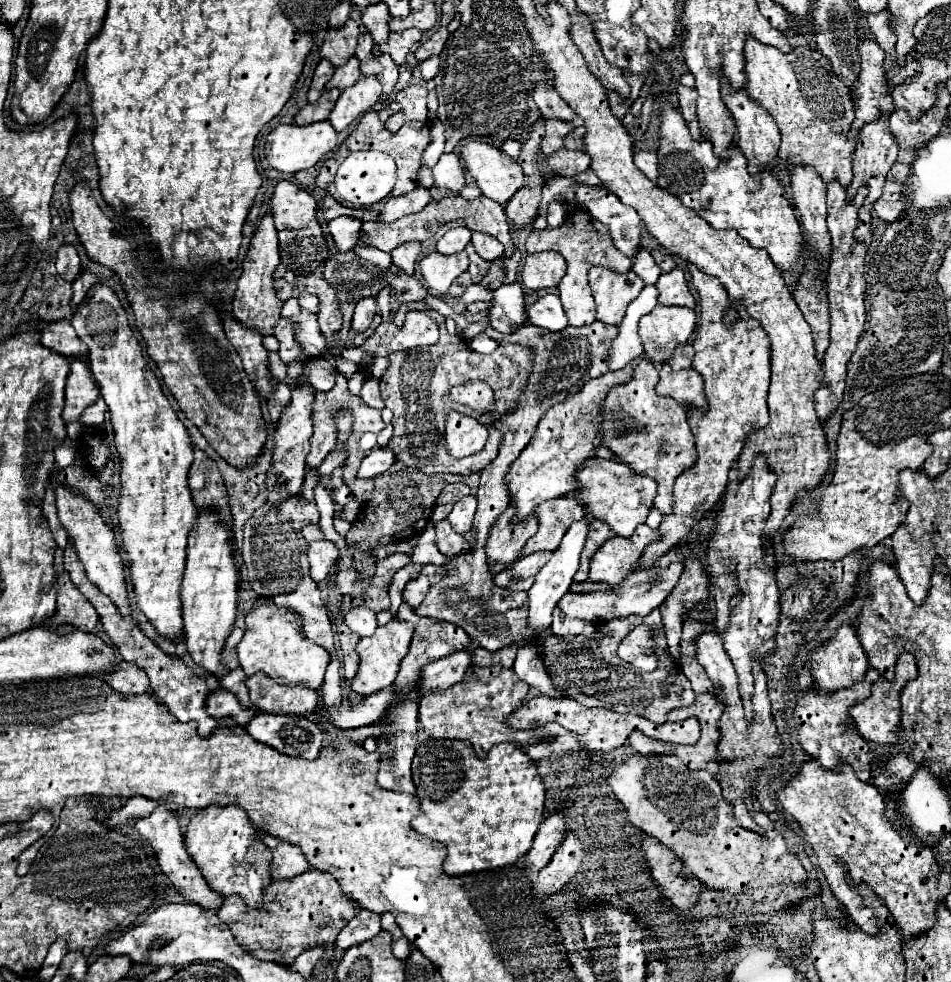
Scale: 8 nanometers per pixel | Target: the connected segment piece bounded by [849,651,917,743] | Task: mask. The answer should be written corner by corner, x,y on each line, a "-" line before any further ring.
901,651
899,657
897,657
893,681
887,681
885,677
877,677
877,681
873,681
873,685
871,685
869,697
849,709
849,715
857,723
857,729
859,729
859,733
861,733
863,739
875,741
875,743
895,743
897,741
897,723
899,723
899,709
901,709
899,695
901,695
903,685
907,681
915,679
915,675
917,675
915,657
911,653

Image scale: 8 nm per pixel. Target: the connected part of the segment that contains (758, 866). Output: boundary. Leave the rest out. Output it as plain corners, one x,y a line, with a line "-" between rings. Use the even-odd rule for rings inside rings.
635,753
627,761
615,765
607,781
615,797
623,803
629,821
671,851
675,849
677,859
683,863
683,875
695,875
711,889
743,893
753,885
803,883
807,879
799,859
787,851
785,839
775,831
771,819
755,811
751,797
745,805
753,821
765,831
763,835
735,825
715,777
707,771
685,767
677,755
-
723,811
727,811
727,827
723,827

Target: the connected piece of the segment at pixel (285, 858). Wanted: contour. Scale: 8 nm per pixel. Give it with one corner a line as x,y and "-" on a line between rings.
257,831
257,837
263,841
263,845
267,845
273,853
273,859
269,863
271,867
271,875
275,877
295,877
303,871
309,871
309,863
305,859
305,855
299,851
299,847
281,841
275,835
269,835
265,831

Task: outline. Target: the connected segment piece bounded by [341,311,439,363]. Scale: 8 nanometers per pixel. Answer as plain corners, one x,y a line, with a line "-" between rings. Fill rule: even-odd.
411,311
405,317
403,327
397,327
393,321
381,323
361,347
345,347
341,355
353,363
359,363
367,353
371,353
373,357
387,357
393,351
431,345
437,339
439,339
437,323
421,311

